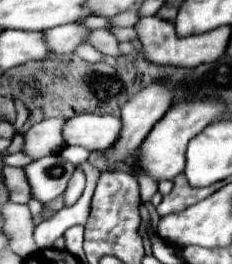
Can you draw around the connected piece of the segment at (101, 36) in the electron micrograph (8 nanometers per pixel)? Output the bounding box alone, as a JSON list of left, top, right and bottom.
[86,29,120,57]

